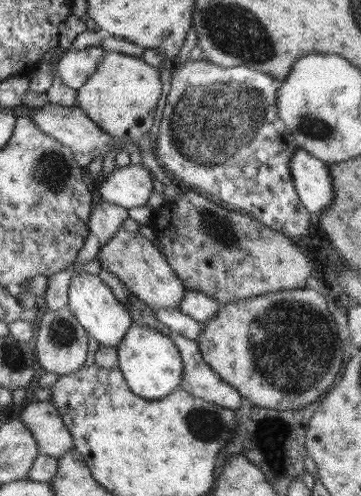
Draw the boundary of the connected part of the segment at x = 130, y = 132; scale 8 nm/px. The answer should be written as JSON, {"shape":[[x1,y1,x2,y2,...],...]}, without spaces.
{"shape":[[114,51,106,53,98,70,76,90,78,98,74,106,82,108,98,127,112,135,112,139,138,145,142,164,166,187,172,182,172,176,165,167,158,165,157,156,150,150,150,130,162,92,159,69,138,57]]}

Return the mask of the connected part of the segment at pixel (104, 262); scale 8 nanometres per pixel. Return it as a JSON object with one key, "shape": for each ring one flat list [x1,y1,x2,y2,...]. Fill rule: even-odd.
{"shape":[[123,227,100,248,98,258,103,270,112,272,123,286,153,310,180,308,187,289,174,273,166,257,152,241,139,232,128,232]]}

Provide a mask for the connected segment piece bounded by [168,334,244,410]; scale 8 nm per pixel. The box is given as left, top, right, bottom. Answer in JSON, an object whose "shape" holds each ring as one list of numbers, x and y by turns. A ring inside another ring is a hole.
{"shape":[[168,334,168,337,178,347,184,363,180,388,205,402,236,410,244,400,241,393,210,368,200,353,198,343,180,334]]}

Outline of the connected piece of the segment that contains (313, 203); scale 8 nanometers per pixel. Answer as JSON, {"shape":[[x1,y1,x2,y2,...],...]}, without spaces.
{"shape":[[299,148,290,167,301,203,317,218,334,202,334,181,328,164]]}

